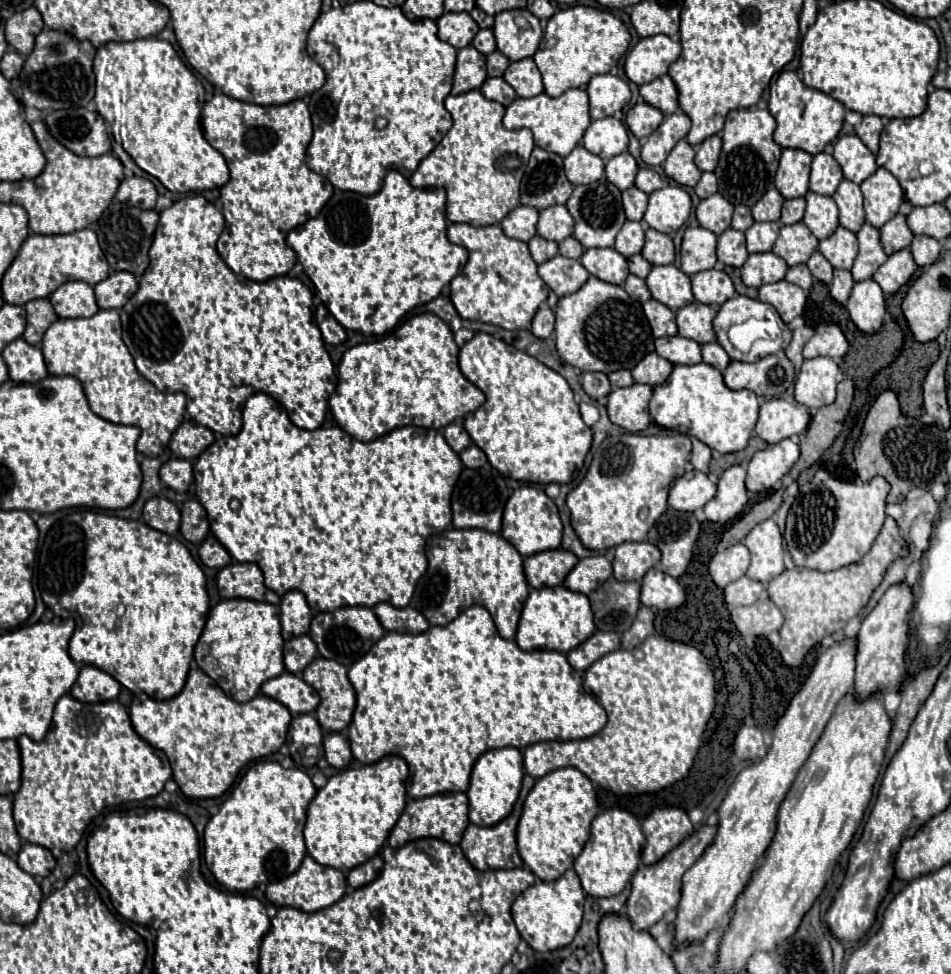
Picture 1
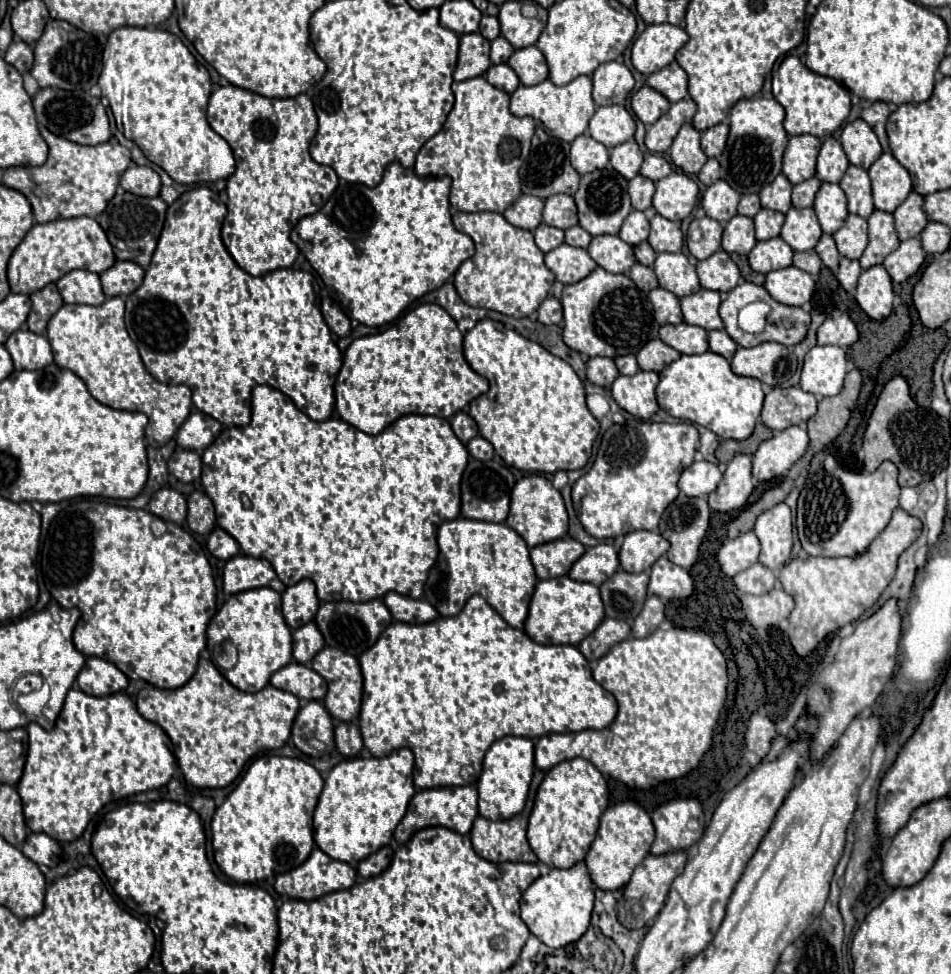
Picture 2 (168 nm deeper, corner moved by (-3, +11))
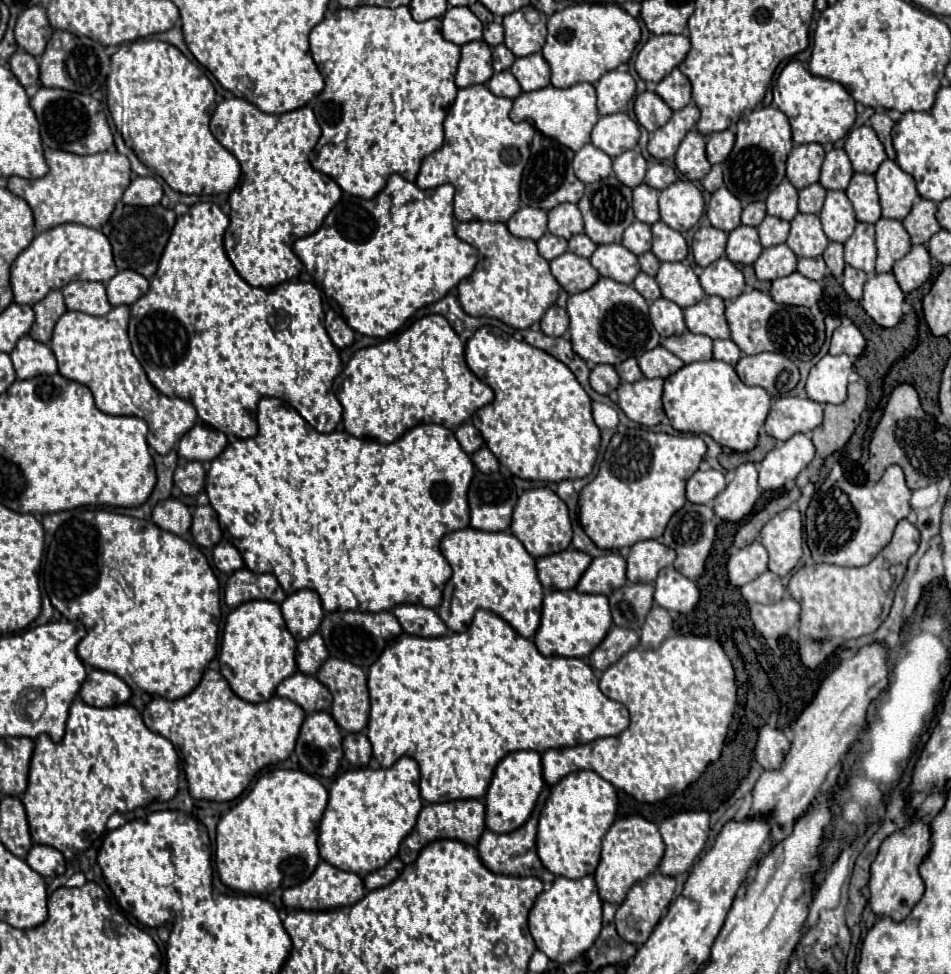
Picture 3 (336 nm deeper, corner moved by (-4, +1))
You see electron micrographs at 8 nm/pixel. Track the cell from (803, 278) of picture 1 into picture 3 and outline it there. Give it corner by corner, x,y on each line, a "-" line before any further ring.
820,256
818,258
798,258
798,272
810,280
822,282
826,274
826,264

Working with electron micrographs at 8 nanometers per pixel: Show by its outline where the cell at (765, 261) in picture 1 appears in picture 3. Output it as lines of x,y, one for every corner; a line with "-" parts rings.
778,244
762,250
760,258
754,262
754,270
758,280
772,282
776,278
792,274
796,270
796,260
796,254
786,244

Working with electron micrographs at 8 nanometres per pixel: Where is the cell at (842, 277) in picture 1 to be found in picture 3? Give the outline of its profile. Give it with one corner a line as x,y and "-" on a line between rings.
846,266
844,276
842,276
842,288
846,290
846,294
852,300
860,300
862,298
862,288
864,288
866,280
868,280
868,274
866,272
856,270
852,266

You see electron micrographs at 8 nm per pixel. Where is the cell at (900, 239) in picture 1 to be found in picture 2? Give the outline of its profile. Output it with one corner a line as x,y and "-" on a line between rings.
911,192
909,198
893,212
893,216
895,216
895,228
899,234
899,240
919,236
929,222
923,210
923,196
917,192

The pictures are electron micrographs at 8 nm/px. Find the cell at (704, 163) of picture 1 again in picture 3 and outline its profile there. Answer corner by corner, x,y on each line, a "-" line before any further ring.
722,130
722,132
714,132
708,136
708,142
706,142
706,156
712,164
718,164
718,162
724,162
726,156
730,154
734,146
734,134
730,130

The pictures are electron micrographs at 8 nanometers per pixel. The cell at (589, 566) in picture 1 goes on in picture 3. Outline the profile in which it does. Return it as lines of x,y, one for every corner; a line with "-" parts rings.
618,552
598,556
582,574
576,590
586,594
610,596
626,582
626,560

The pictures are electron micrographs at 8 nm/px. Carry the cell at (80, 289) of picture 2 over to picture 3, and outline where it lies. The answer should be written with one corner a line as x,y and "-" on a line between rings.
70,282
62,288
66,308
86,312
92,316
104,316
112,310
102,282

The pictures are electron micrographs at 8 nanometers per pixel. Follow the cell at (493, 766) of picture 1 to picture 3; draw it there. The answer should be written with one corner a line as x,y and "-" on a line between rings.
524,750
524,752
510,752
508,756
504,756
496,766
488,792
484,796
486,828
504,834
522,826
530,816
530,812
534,810
542,786
544,786
544,778
542,778
542,764
538,752

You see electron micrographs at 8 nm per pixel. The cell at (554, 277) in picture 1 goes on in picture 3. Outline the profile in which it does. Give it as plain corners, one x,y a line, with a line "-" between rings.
564,252
562,256
554,258
550,262
550,270
552,270
552,276
558,280
558,284
568,294
576,294
576,292
588,290
600,278
600,274
592,268
588,258
576,256
572,252

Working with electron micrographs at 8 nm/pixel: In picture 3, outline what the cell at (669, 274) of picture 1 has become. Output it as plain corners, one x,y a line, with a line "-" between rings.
662,262
656,282
666,300
676,302
680,308
692,306
704,298
698,276
686,262

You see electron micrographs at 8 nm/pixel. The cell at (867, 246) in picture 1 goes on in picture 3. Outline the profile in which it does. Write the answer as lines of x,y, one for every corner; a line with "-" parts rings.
880,218
874,224
874,228
876,228
876,250
878,250
876,274
890,272
892,264
910,252
912,248
910,236
906,234
900,220

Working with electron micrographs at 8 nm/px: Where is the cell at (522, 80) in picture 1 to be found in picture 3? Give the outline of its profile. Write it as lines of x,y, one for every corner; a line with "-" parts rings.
530,54
524,58
516,58
510,72
516,76
524,92
540,90
550,84
550,66
542,58
542,54

